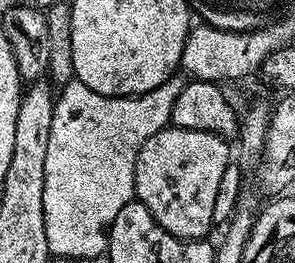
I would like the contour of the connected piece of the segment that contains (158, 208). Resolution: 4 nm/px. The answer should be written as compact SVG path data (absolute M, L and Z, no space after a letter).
M175 127L158 131L142 143L136 156L135 200L142 202L170 235L184 241L207 238L208 232L214 229L212 220L218 186L230 164L228 145L217 133Z

